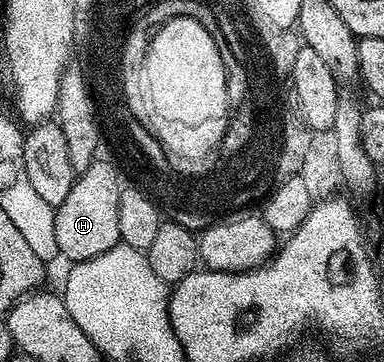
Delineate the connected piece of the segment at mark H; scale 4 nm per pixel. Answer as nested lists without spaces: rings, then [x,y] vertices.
[[[94,159],[91,167],[87,167],[87,171],[76,174],[71,191],[55,209],[54,227],[58,251],[62,258],[66,257],[69,260],[69,263],[95,259],[95,255],[111,251],[111,247],[119,244],[121,239],[119,195],[123,188],[122,174],[113,161],[101,160]]]

